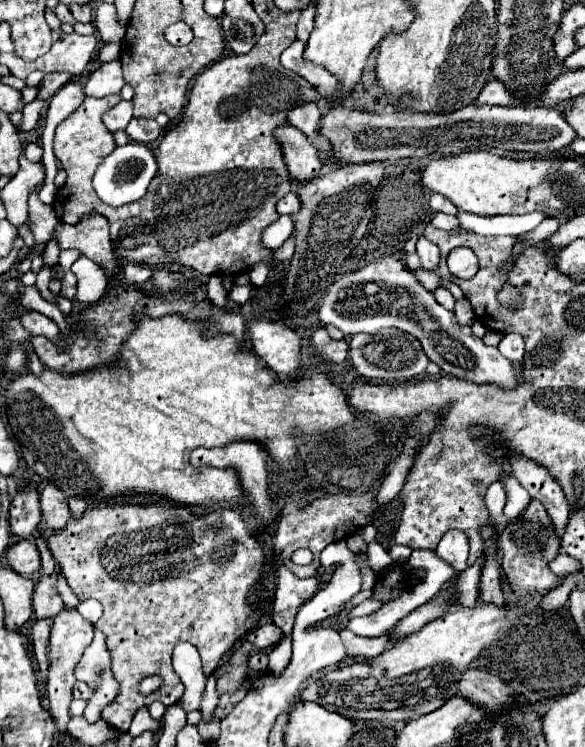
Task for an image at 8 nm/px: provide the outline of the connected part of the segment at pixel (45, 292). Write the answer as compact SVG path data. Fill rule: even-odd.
M44 266L38 273L36 278L36 287L39 289L42 297L47 301L56 305L56 297L49 288L49 282L51 281L51 268Z

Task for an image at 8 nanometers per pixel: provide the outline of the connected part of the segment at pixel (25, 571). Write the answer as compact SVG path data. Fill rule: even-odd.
M20 539L14 545L10 545L6 559L8 559L8 565L22 577L30 577L40 569L40 553L34 541L28 541L28 539Z

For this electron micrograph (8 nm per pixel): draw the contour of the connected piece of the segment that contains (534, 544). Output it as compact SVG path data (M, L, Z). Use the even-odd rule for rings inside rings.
M530 501L530 505L516 517L510 519L500 535L502 549L502 571L514 593L520 595L546 595L550 589L558 587L564 577L550 571L550 563L560 553L560 537L554 533L554 525L540 501Z

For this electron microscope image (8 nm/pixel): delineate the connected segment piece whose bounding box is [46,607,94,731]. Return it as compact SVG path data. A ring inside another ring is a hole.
M64 607L56 617L54 617L54 623L52 623L52 633L50 633L50 667L48 667L48 685L46 685L46 691L48 691L48 699L50 699L50 713L56 721L56 725L64 731L68 721L70 721L70 701L72 701L72 687L76 683L76 677L74 677L74 667L78 663L78 659L82 657L82 651L86 649L86 645L90 645L92 641L92 631L94 631L94 625L88 623L76 609L68 609Z

